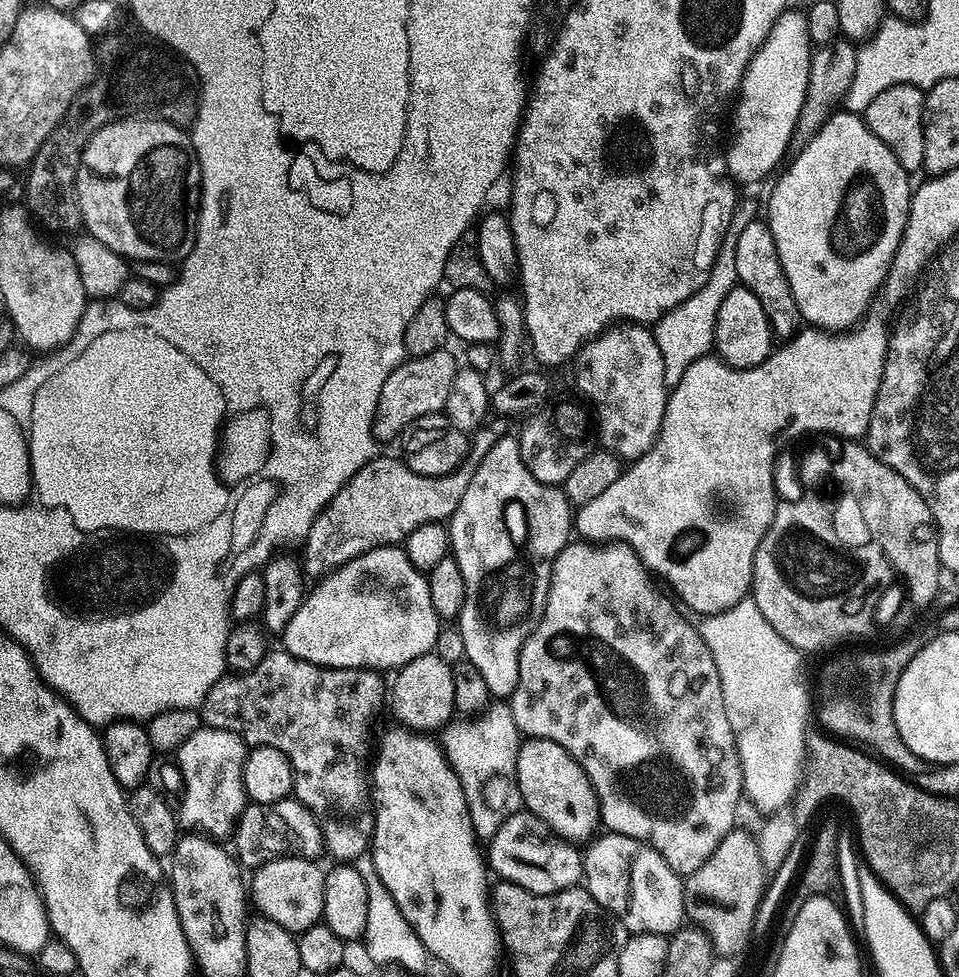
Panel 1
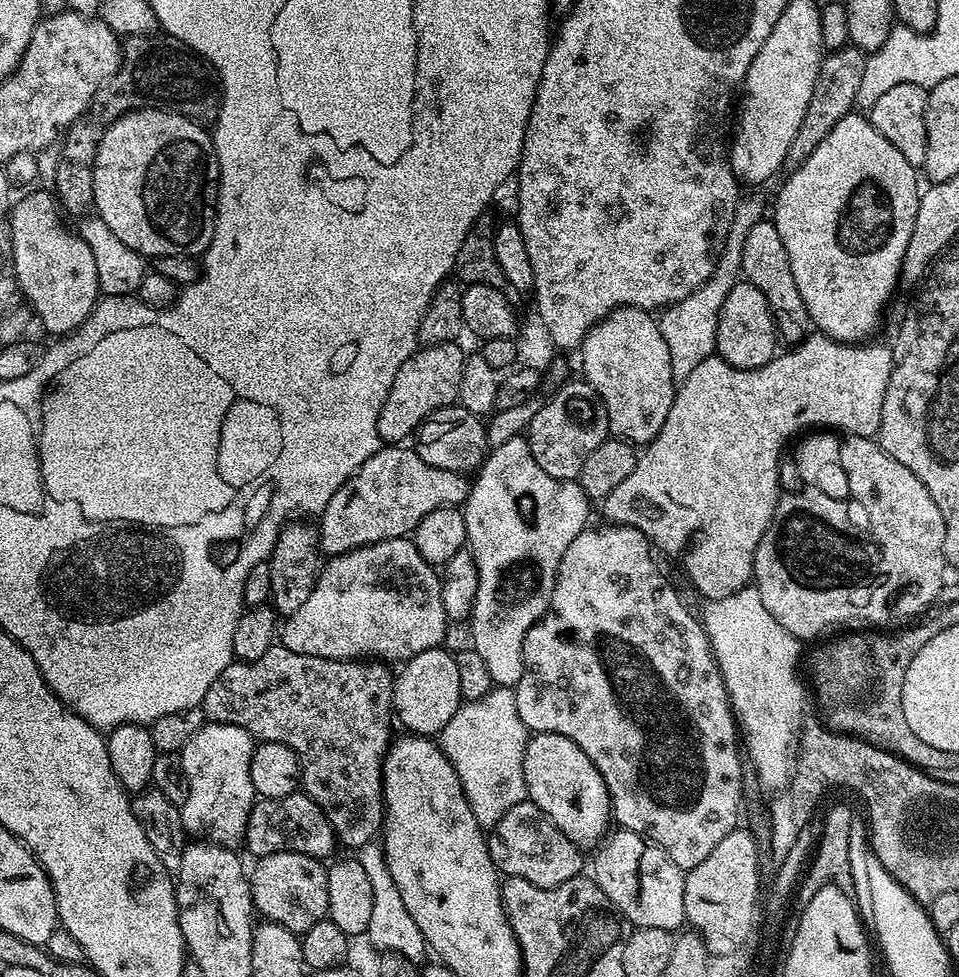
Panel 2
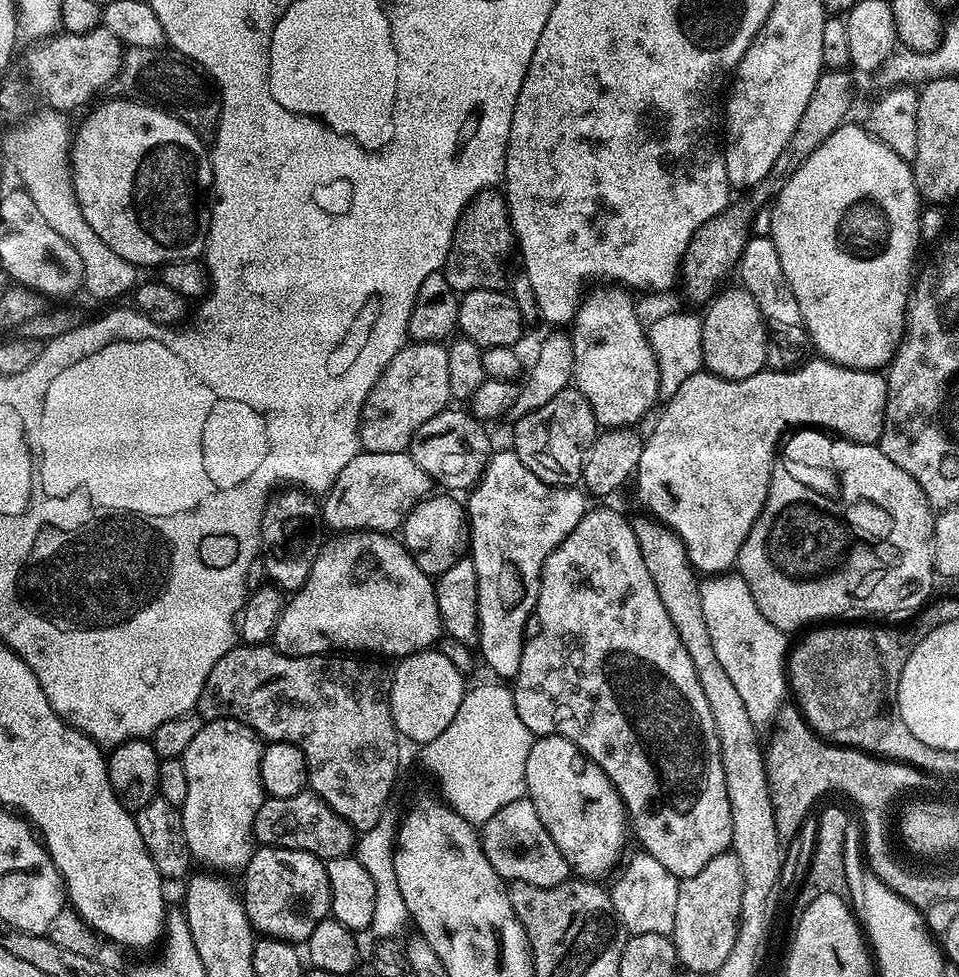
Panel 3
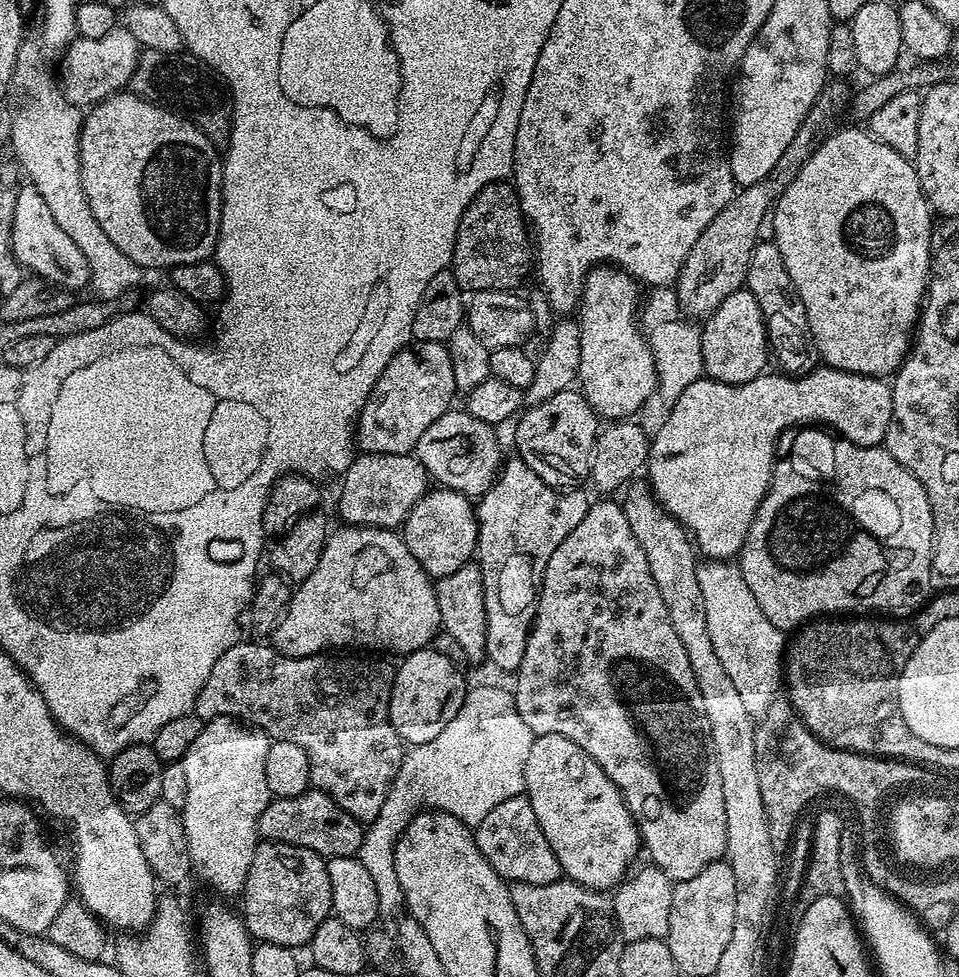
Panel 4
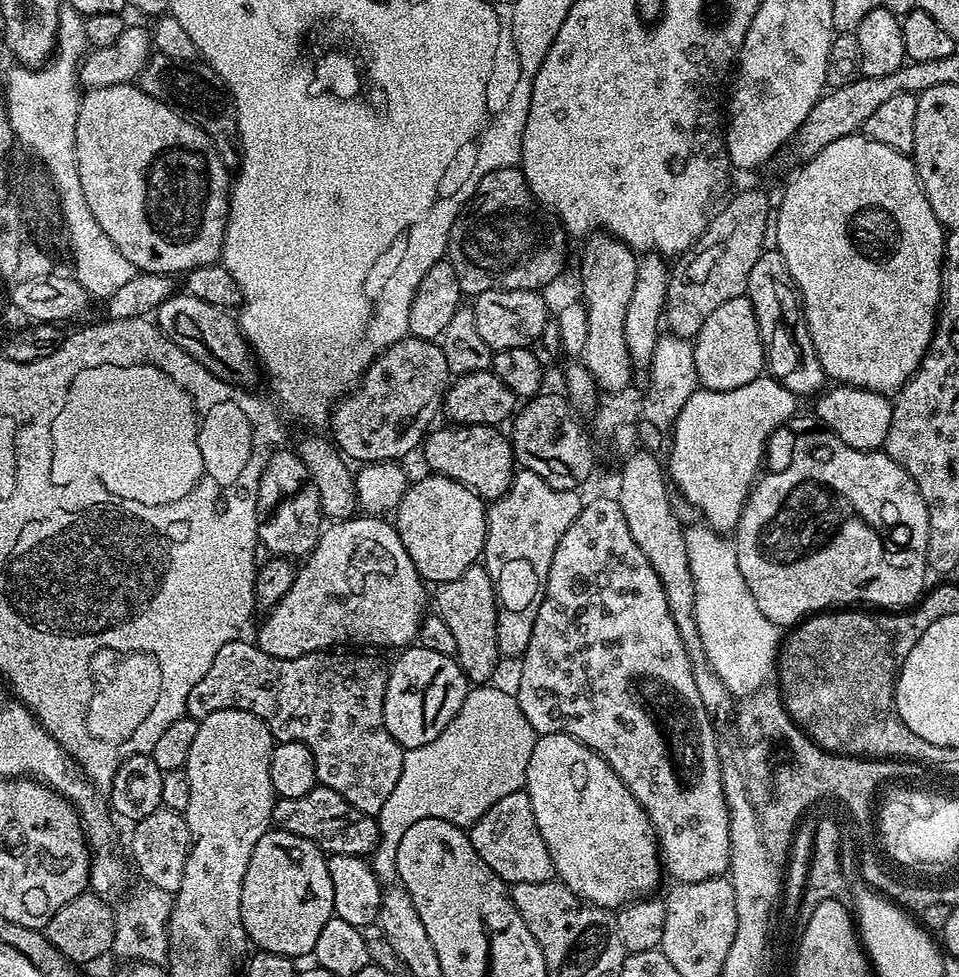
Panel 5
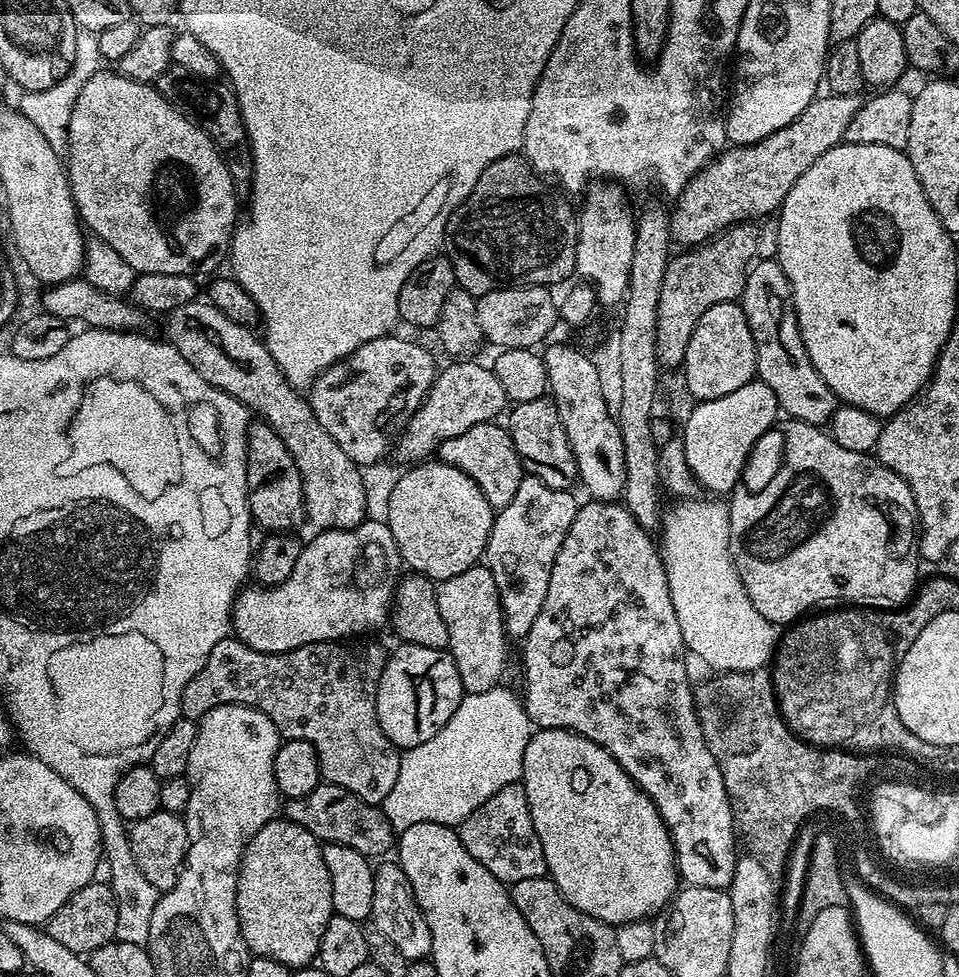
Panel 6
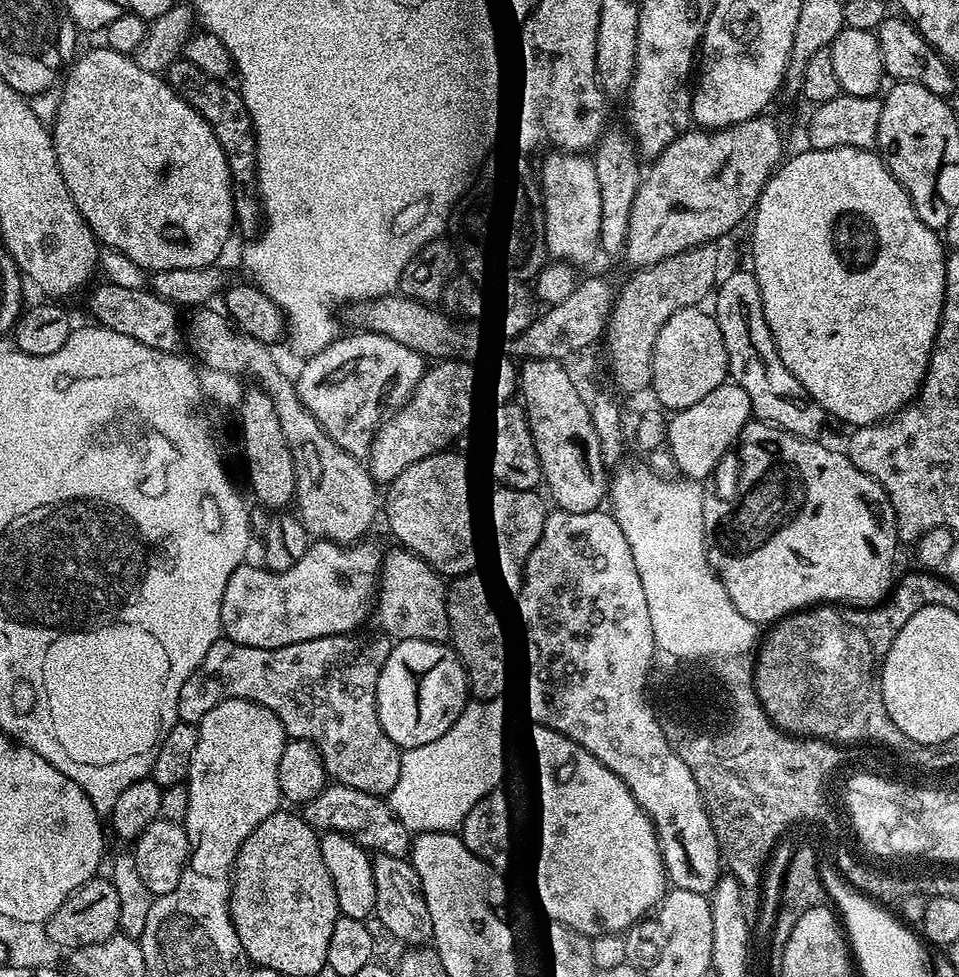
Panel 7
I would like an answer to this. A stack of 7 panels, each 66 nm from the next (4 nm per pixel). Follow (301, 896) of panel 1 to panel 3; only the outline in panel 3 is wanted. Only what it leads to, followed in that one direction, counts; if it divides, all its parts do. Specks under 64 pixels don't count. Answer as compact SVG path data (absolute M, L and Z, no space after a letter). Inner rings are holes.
M269 848L255 849L250 862L242 870L242 899L248 921L257 933L273 940L306 942L314 934L318 922L329 919L330 882L325 861L302 850Z

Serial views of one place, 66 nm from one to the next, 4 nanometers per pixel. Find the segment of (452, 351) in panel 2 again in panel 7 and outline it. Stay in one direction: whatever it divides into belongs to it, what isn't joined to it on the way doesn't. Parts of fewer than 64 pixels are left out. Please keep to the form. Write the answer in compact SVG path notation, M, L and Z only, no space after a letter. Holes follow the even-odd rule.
M356 330L353 336L341 335L326 345L321 352L314 352L303 361L300 377L296 376L294 383L297 398L305 411L317 420L318 426L329 438L350 455L360 458L368 451L372 442L372 434L378 427L376 415L380 412L380 399L393 388L400 392L411 389L426 370L426 360L423 355L406 348L400 342L383 336L380 333Z

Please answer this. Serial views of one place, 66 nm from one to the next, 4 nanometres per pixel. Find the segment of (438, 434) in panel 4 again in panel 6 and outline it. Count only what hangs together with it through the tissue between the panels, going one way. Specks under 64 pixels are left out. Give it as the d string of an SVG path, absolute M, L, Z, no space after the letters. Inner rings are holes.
M489 422L470 426L462 434L454 438L446 438L438 449L439 459L444 463L462 470L482 490L486 502L492 504L493 509L499 510L509 504L518 494L518 486L526 479L524 465L520 463L520 456L514 450L514 442L510 438L507 427L499 423Z

